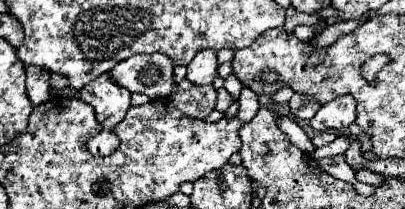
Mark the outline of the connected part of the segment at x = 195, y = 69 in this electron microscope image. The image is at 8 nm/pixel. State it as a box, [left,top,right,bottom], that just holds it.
[186,50,218,84]

